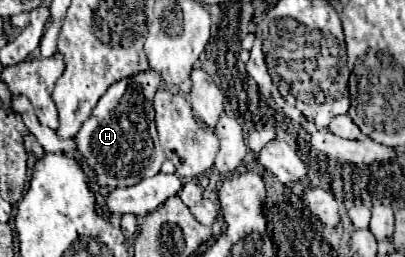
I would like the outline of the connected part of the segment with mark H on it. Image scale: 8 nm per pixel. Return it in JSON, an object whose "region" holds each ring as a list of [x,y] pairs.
{"region":[[[145,70],[133,74],[133,78],[123,78],[109,86],[101,96],[93,114],[83,122],[75,140],[79,152],[89,160],[89,166],[97,174],[97,182],[105,188],[125,188],[141,182],[143,178],[155,176],[165,162],[163,148],[155,130],[155,110],[153,96],[163,84],[161,74],[155,70]]]}

